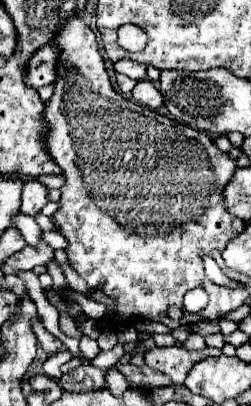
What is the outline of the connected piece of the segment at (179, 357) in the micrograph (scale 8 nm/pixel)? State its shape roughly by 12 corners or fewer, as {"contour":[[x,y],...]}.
{"contour":[[154,346],[144,362],[184,384],[192,364],[218,357],[221,349]]}

